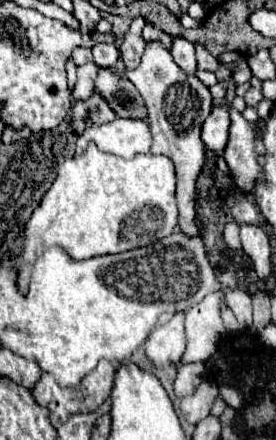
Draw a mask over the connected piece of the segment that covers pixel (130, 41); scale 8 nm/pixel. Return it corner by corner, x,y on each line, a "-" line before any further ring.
133,19
129,31
125,33
123,43
119,47
121,57
123,57
123,63
125,63
125,67
129,71
133,71
139,65
139,61
143,57
143,51
147,47
147,41
141,37
143,27
145,27
145,19

